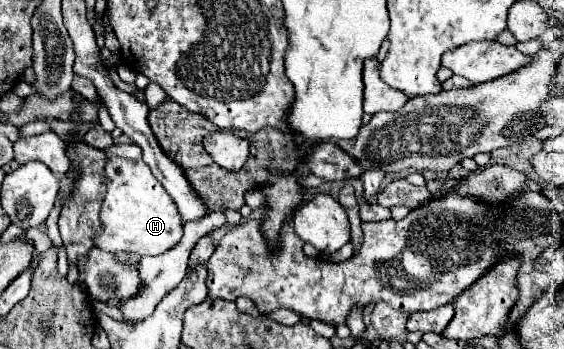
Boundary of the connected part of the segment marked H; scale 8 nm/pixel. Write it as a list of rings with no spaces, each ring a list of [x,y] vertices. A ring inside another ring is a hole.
[[[107,158],[105,164],[107,194],[101,206],[101,234],[93,236],[93,244],[107,252],[133,252],[137,256],[159,256],[179,244],[183,236],[183,220],[159,180],[151,174],[143,160]]]

